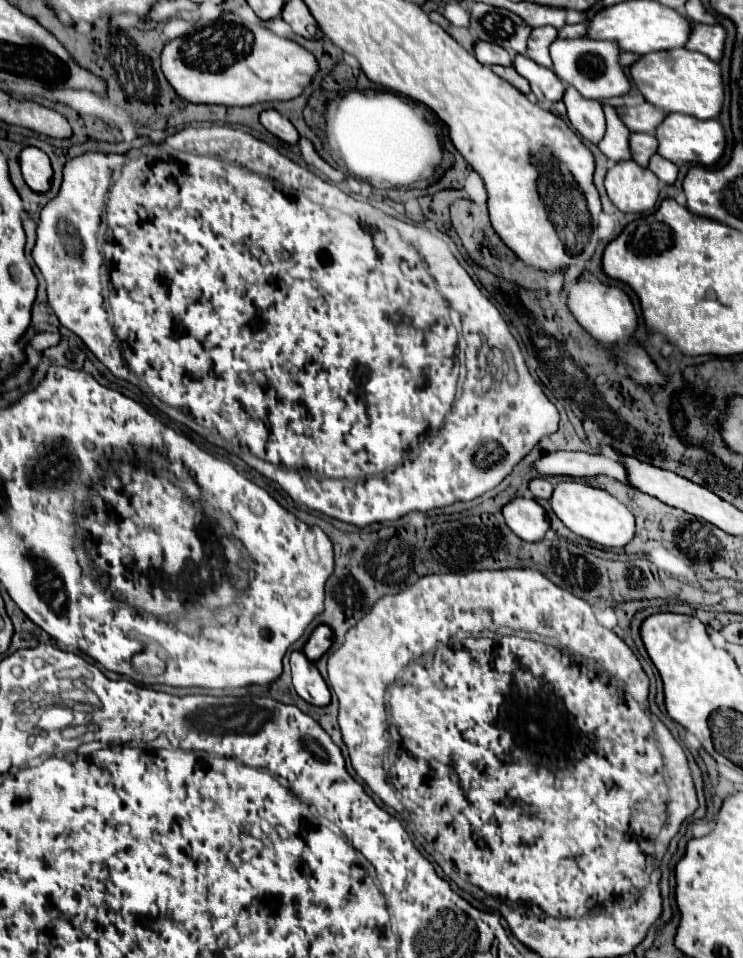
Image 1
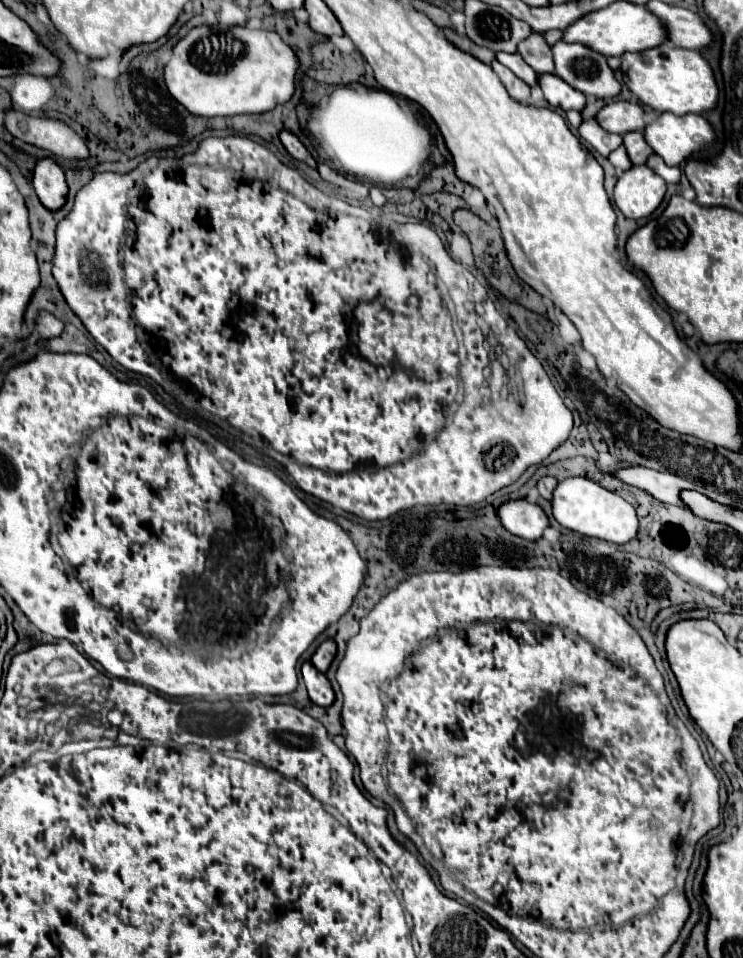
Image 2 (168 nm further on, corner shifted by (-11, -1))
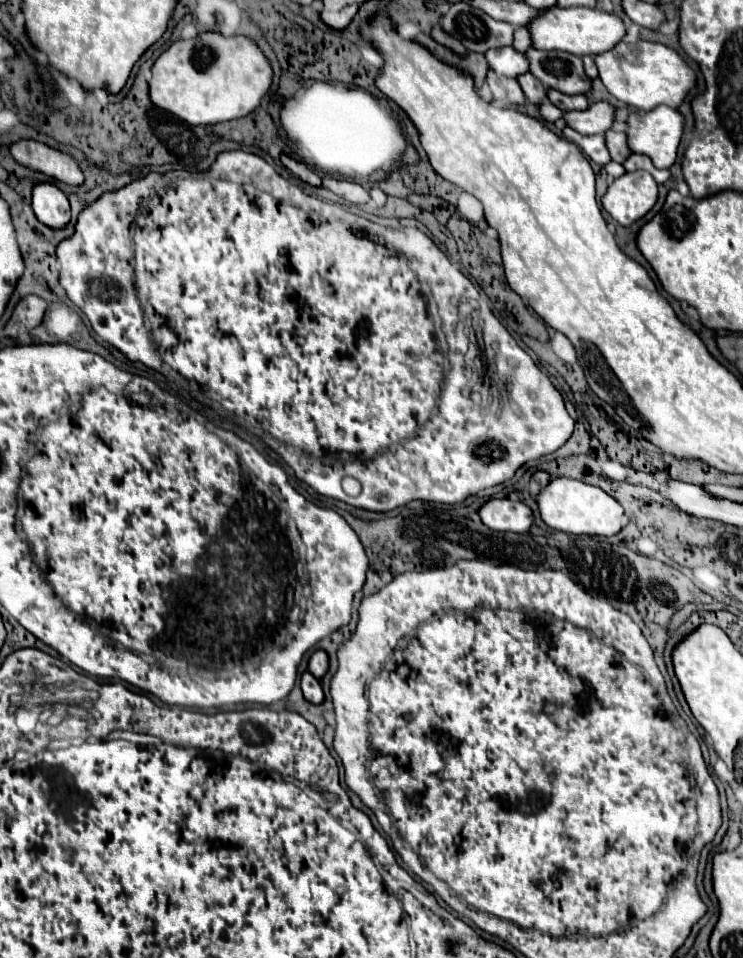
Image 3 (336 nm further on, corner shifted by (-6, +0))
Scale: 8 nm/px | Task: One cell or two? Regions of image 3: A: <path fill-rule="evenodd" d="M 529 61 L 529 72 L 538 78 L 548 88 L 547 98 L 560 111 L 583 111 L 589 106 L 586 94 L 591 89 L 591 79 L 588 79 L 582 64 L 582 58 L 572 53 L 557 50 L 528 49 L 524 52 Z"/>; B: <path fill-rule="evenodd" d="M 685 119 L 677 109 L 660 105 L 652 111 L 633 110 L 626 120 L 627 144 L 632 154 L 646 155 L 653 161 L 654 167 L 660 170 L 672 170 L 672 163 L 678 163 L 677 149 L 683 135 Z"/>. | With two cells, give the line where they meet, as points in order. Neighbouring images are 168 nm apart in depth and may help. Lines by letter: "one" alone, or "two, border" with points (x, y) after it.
A: two, border (548, 89), (555, 88), (570, 95), (585, 94)
B: one

